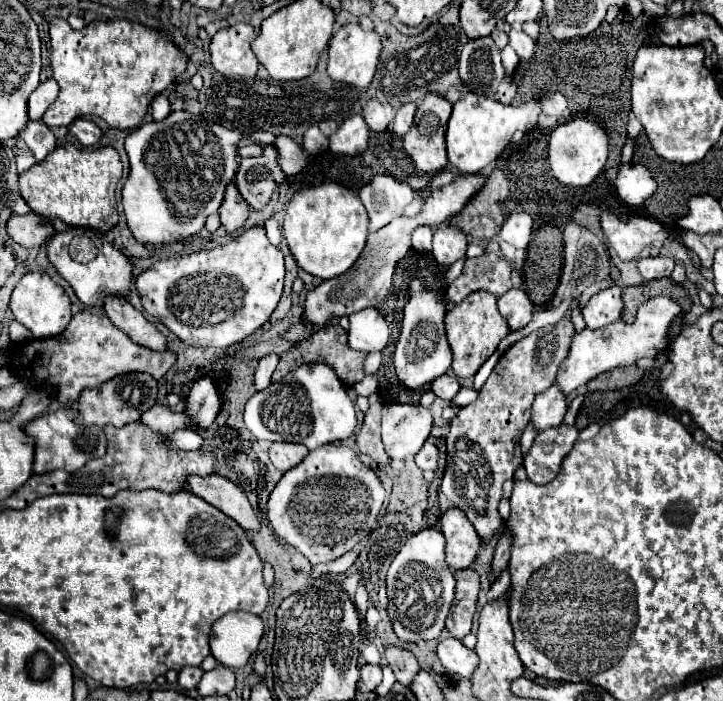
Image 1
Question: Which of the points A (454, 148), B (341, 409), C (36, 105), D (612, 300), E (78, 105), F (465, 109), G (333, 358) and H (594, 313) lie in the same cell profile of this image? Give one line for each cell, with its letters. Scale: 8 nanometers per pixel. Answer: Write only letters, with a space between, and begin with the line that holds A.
A F
B
C
D H
E
G

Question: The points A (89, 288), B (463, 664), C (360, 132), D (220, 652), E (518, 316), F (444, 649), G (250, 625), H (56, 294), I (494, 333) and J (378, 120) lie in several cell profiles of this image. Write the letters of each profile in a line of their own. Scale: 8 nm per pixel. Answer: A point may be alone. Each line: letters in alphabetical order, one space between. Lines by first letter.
A
B F
C
D G
E
H
I
J

